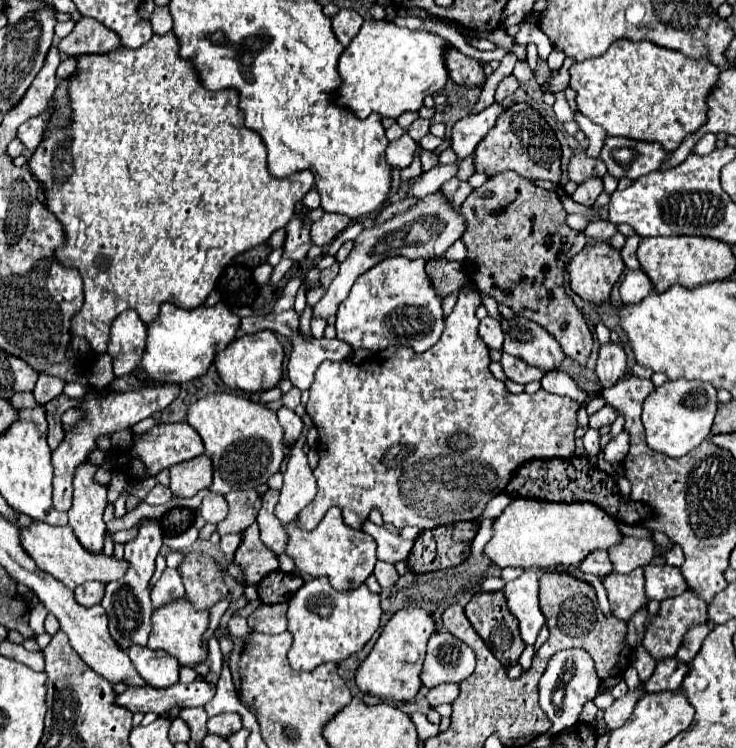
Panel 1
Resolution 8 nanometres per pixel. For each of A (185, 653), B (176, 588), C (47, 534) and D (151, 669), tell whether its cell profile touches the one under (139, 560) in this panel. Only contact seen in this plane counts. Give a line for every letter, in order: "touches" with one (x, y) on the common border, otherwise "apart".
A: touches (150, 627)
B: touches (151, 600)
C: touches (122, 575)
D: touches (136, 645)

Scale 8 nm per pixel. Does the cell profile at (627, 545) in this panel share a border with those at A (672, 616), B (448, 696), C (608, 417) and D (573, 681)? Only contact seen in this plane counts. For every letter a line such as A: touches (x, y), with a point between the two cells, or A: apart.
A: apart
B: apart
C: apart
D: apart

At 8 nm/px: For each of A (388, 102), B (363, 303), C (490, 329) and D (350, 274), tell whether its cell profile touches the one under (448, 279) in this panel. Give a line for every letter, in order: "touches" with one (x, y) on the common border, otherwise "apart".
A: apart
B: touches (431, 281)
C: apart
D: touches (434, 257)

